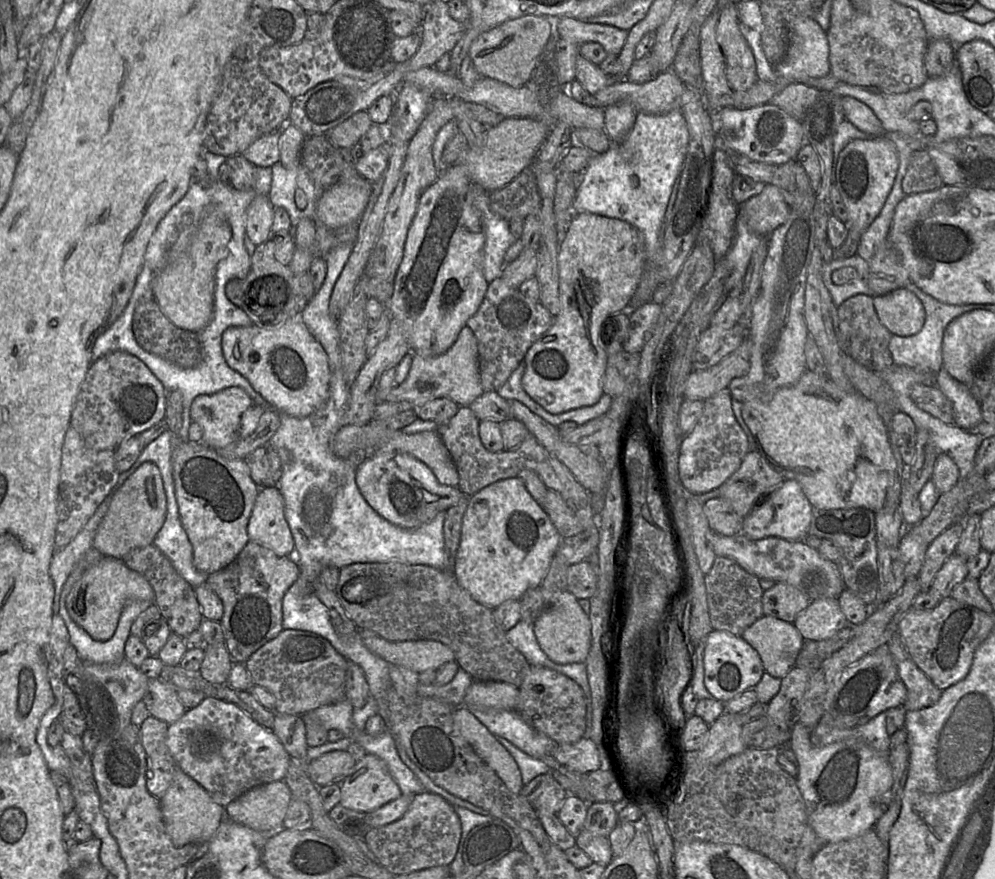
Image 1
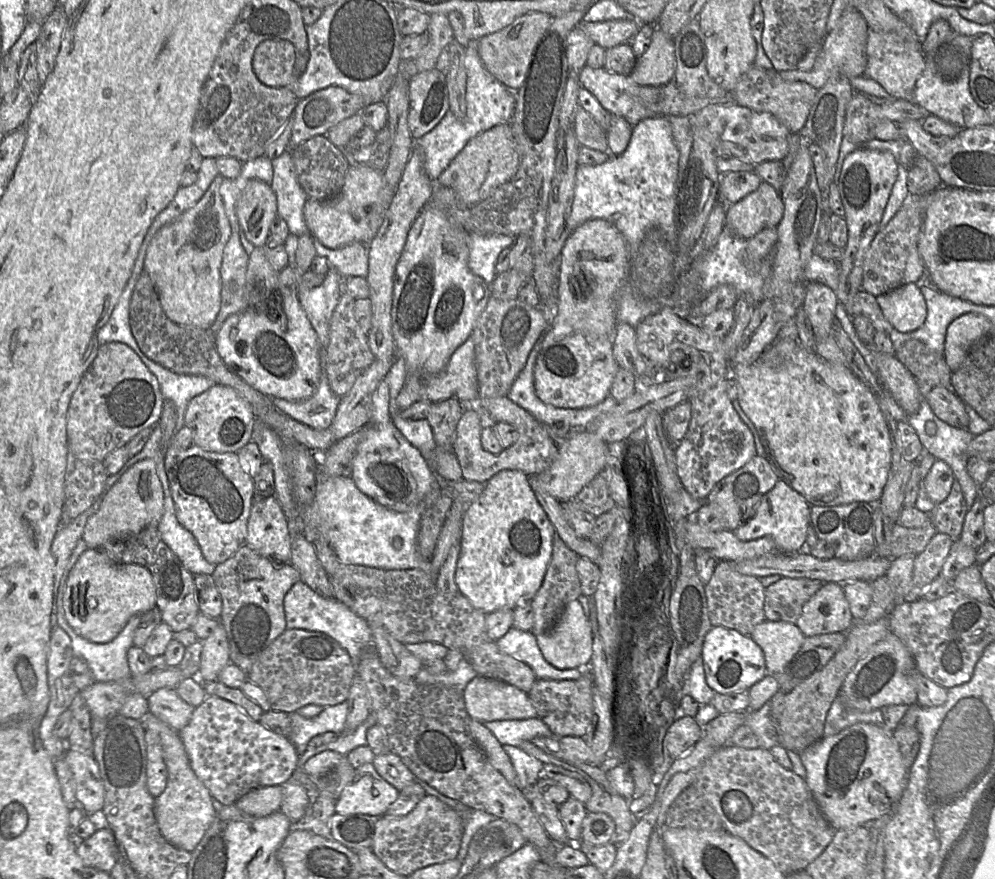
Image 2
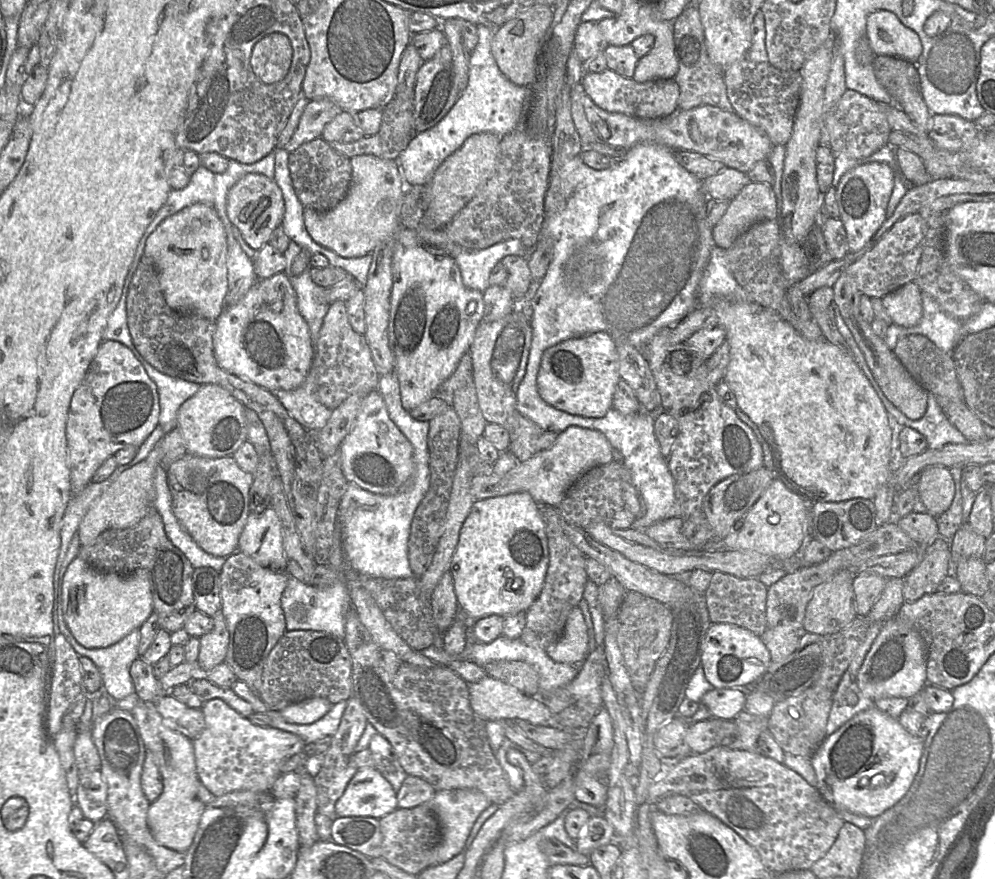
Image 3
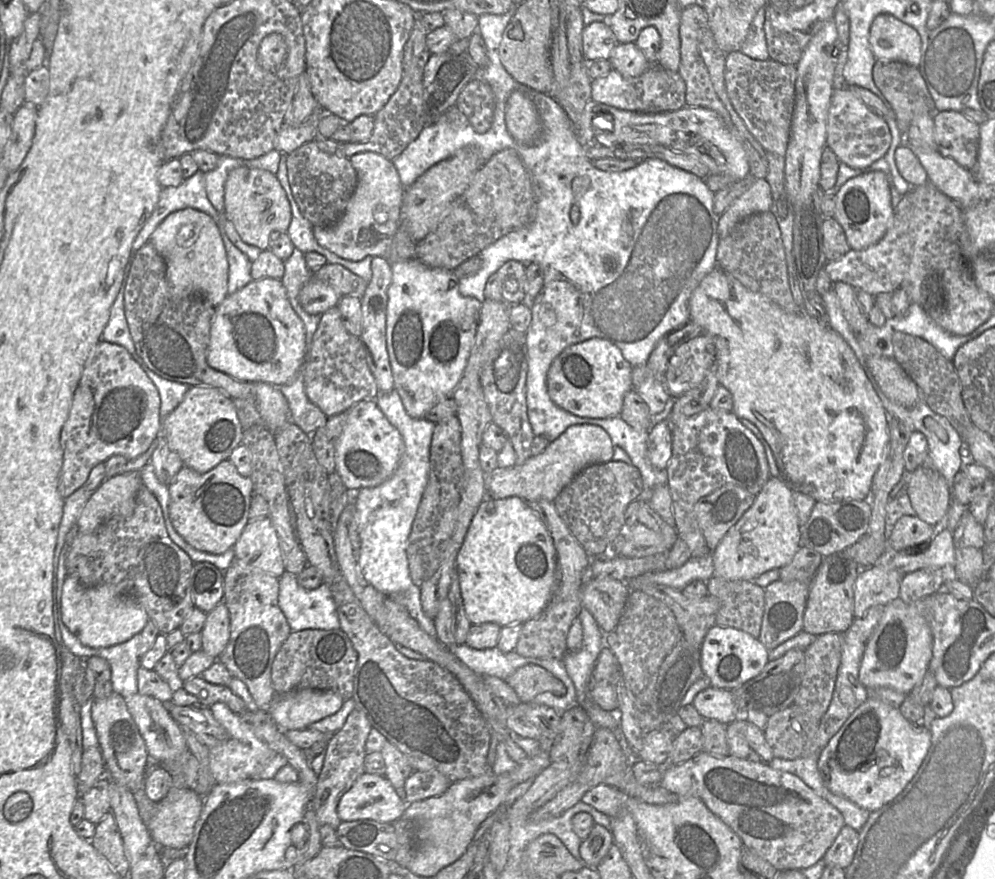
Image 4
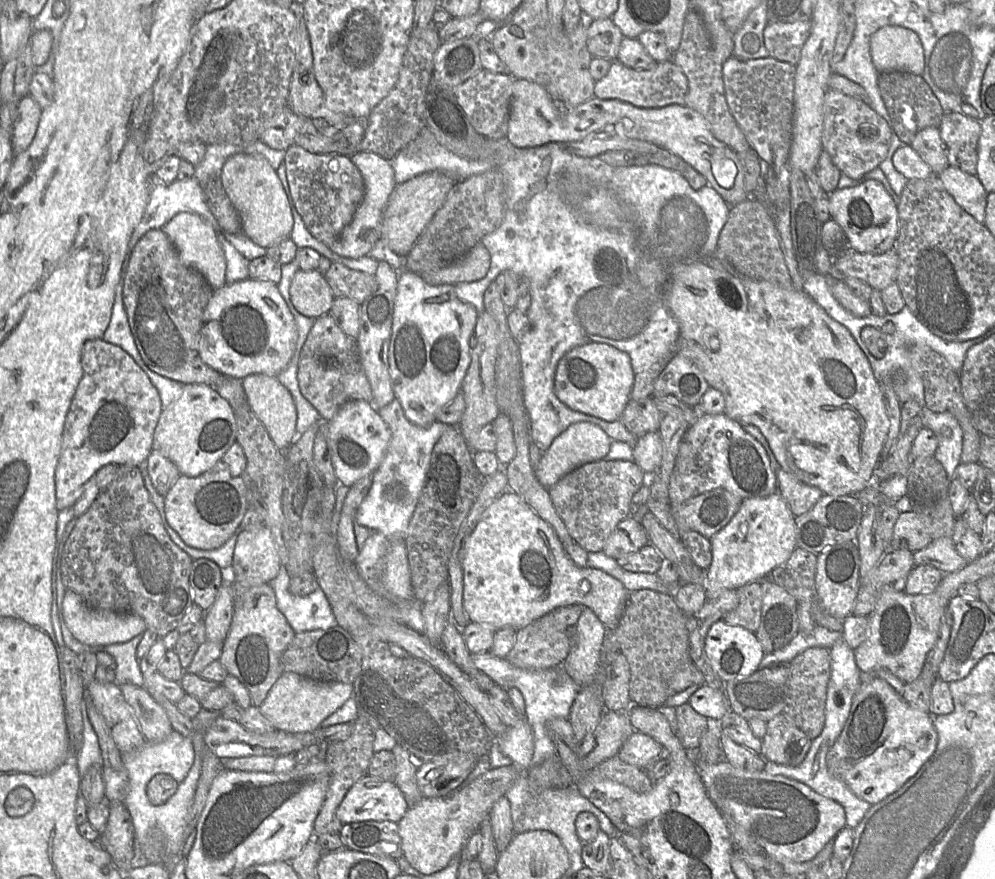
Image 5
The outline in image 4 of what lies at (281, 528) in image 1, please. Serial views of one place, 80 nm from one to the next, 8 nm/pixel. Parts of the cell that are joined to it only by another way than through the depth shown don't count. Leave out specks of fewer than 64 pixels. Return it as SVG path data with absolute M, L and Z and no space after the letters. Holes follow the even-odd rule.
M269 516L249 520L234 551L238 560L277 578L286 572L279 538Z

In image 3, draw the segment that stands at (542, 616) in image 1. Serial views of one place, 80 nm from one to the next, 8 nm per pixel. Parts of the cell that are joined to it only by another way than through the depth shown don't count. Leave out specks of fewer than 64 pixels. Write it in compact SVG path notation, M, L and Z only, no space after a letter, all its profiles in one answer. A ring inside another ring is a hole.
M579 606L569 613L561 638L545 649L555 662L579 665L590 653L587 626Z

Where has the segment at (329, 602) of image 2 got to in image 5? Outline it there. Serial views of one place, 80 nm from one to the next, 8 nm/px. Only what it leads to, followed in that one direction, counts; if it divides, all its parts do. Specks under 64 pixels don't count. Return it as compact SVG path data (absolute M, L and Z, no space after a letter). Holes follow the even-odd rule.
M284 565L271 581L278 610L285 616L296 633L328 629L338 625L331 605L319 587L306 596L297 596L289 591L291 576Z

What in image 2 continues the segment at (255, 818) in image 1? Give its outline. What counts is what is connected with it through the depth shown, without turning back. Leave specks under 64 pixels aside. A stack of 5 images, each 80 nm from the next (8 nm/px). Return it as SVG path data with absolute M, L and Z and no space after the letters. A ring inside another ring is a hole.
M283 786L259 787L249 791L235 802L241 811L254 816L264 817L280 811L283 800Z

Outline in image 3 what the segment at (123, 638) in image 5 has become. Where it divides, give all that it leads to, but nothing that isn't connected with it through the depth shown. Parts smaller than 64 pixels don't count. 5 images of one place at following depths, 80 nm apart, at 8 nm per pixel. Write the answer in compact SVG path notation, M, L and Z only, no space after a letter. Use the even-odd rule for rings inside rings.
M76 557L66 569L62 582L62 611L65 623L85 648L111 646L141 625L153 612L150 574L137 569L128 575L99 571Z

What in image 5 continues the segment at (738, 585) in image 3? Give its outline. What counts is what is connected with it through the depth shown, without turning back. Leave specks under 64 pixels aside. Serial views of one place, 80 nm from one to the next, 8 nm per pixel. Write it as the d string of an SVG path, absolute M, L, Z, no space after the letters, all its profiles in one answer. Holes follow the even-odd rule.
M751 582L736 589L738 606L724 615L723 621L741 626L755 633L760 624L762 588L759 582Z

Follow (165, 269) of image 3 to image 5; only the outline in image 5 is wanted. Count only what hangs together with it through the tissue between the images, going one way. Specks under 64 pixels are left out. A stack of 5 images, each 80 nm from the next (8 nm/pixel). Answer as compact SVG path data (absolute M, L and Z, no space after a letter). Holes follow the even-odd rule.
M180 212L168 221L161 230L174 245L182 262L199 272L212 290L217 290L226 284L224 252L219 244L215 230L209 223L194 213Z

